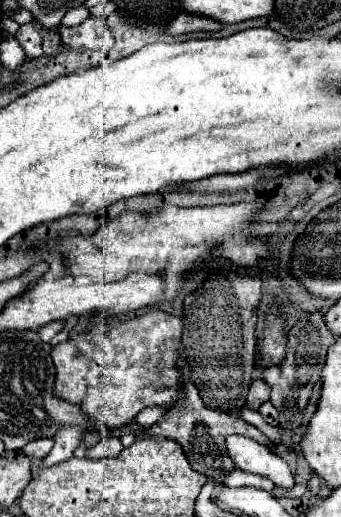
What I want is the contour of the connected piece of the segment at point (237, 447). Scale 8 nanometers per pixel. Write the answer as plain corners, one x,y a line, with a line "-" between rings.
230,435
226,439
226,447
238,469
268,477
276,487
294,487
294,477
286,461
274,455
266,445
260,445
258,441
244,435

